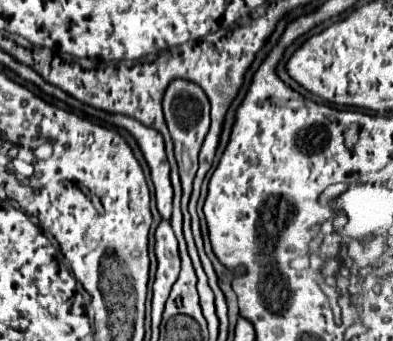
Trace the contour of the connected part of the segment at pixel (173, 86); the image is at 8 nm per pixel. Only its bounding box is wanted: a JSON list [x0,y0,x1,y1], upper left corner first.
[164,80,210,210]

